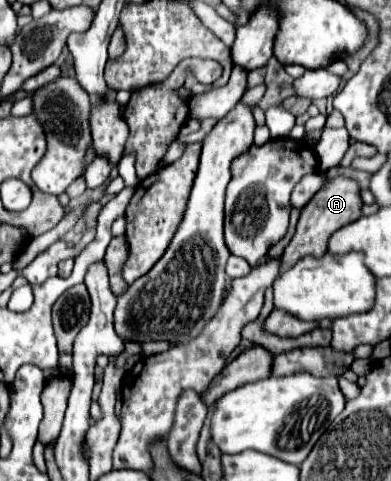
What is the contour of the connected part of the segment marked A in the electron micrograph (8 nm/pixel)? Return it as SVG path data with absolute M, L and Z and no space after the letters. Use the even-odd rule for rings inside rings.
M328 177L324 187L310 199L310 203L302 209L302 215L298 219L298 227L296 233L290 241L290 245L284 249L282 255L282 269L292 267L298 259L312 255L312 257L320 257L320 251L326 251L328 247L328 239L334 231L338 231L340 227L356 221L362 215L362 199L360 199L360 185L358 181L350 179L350 177Z

